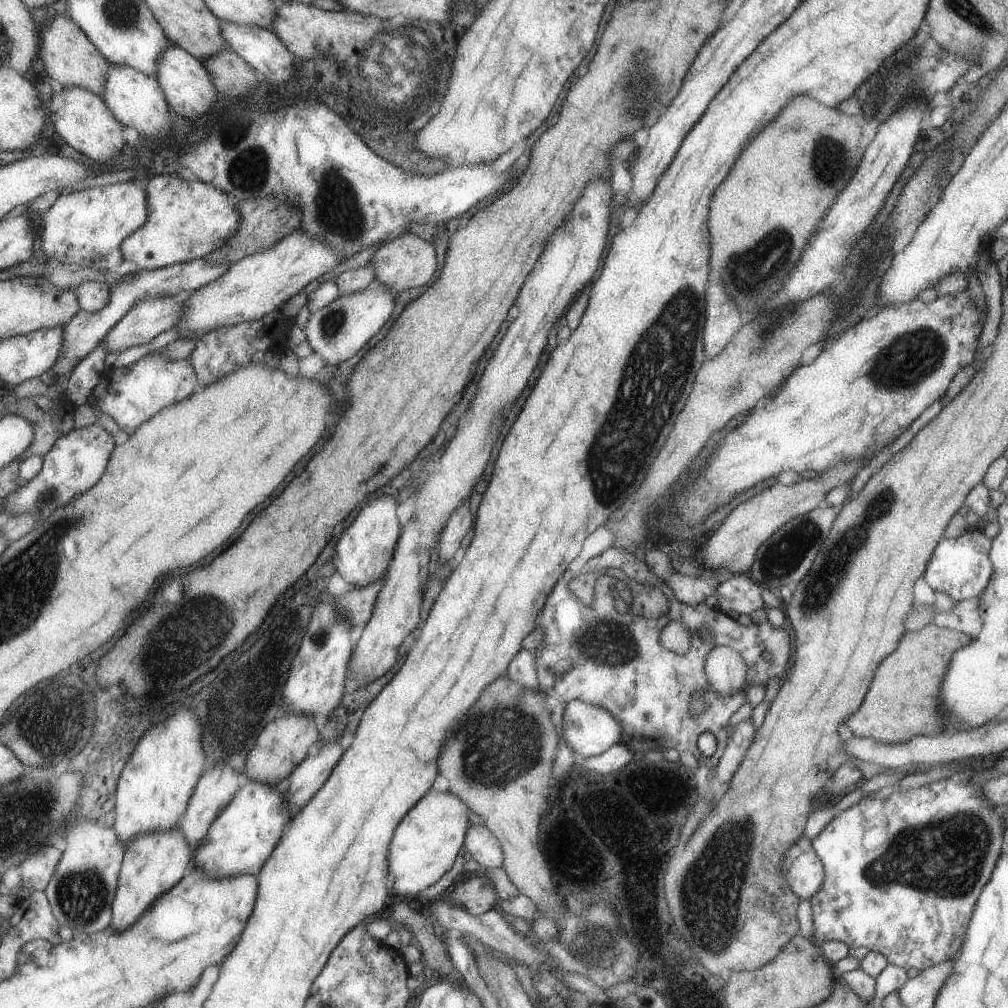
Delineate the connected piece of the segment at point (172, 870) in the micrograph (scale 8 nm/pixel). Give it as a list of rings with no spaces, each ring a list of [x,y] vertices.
[[[177,825],[162,831],[138,834],[127,842],[118,872],[110,927],[116,931],[125,930],[137,921],[160,894],[166,893],[183,878],[183,870],[189,864],[191,856],[189,845],[186,845],[183,833]]]

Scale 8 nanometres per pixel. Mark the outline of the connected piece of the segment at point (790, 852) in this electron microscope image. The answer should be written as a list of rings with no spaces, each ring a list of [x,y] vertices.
[[[803,834],[782,854],[780,869],[783,880],[800,900],[809,900],[824,879],[822,862]]]

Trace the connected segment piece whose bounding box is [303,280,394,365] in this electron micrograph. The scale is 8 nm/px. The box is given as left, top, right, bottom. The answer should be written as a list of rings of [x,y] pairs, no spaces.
[[[375,280],[358,293],[339,295],[331,303],[308,316],[303,332],[312,352],[319,354],[325,365],[337,365],[351,358],[385,324],[393,308],[393,299],[394,294]]]

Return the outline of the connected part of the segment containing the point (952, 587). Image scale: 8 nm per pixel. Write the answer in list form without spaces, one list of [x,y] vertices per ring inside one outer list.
[[[969,527],[961,536],[937,543],[922,577],[929,588],[945,592],[954,601],[975,598],[989,582],[992,564],[988,552],[991,545],[991,538],[983,536],[982,540],[982,530]]]

